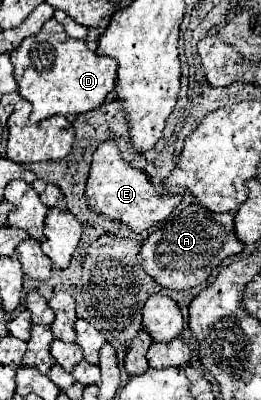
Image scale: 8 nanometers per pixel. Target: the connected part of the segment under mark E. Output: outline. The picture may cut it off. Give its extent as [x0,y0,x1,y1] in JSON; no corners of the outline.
[86,139,182,233]

